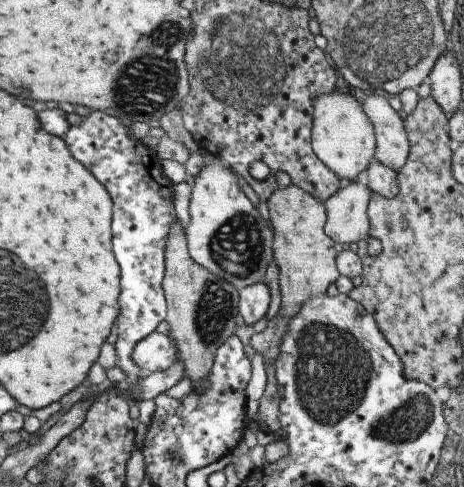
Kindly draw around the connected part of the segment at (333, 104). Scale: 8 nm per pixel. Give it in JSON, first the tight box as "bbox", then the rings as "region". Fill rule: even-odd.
{"bbox":[311,90,375,183],"region":[[[332,90],[312,101],[311,148],[318,160],[343,183],[362,178],[375,151],[372,122],[366,118],[362,104],[348,93]]]}

